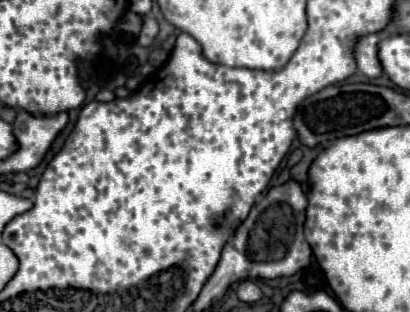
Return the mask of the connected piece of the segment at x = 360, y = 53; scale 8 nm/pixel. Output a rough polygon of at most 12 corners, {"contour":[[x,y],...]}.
{"contour":[[365,35],[355,47],[361,73],[369,79],[383,75],[379,35]]}

